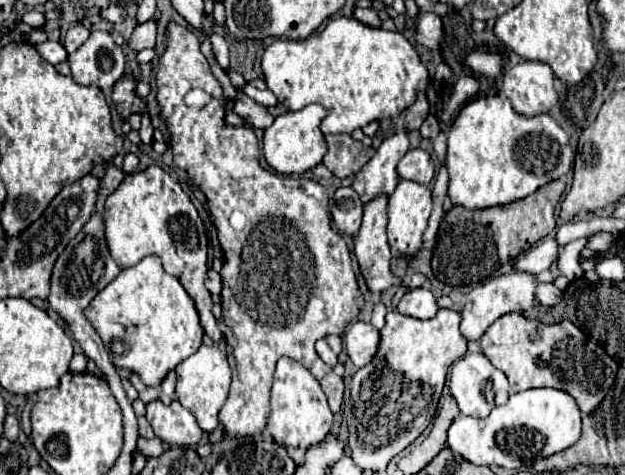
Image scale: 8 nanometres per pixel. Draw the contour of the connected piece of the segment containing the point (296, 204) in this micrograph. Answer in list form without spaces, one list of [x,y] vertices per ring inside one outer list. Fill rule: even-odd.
[[[170,23],[168,25],[168,49],[166,53],[160,57],[160,65],[158,65],[158,75],[156,75],[156,81],[158,81],[158,103],[160,103],[160,109],[162,109],[162,115],[166,119],[166,127],[168,131],[172,133],[172,151],[174,151],[174,161],[176,165],[182,169],[182,165],[186,167],[186,173],[190,175],[190,179],[200,187],[200,191],[206,195],[208,199],[208,207],[212,211],[212,219],[214,219],[214,225],[218,229],[218,241],[222,245],[222,251],[224,251],[224,267],[220,271],[222,275],[222,319],[218,321],[218,327],[220,331],[224,333],[226,337],[226,355],[228,355],[228,363],[230,363],[230,369],[232,369],[232,387],[230,387],[230,395],[226,399],[226,403],[222,405],[220,409],[220,425],[224,427],[224,435],[226,437],[232,437],[232,439],[238,439],[238,437],[250,437],[250,435],[260,435],[268,423],[268,411],[270,411],[270,387],[272,387],[272,377],[274,377],[274,367],[276,367],[276,361],[280,357],[292,357],[296,359],[298,363],[302,363],[306,369],[310,369],[310,373],[320,381],[328,401],[330,401],[330,411],[336,415],[340,413],[340,405],[342,405],[342,393],[344,393],[344,381],[342,377],[338,377],[330,365],[326,365],[316,349],[314,349],[314,343],[318,339],[324,339],[326,335],[330,333],[336,333],[340,335],[346,325],[358,317],[358,313],[364,309],[366,301],[364,301],[364,295],[360,293],[360,287],[358,287],[358,281],[354,277],[354,271],[352,271],[352,265],[350,265],[350,253],[348,253],[348,245],[346,241],[336,233],[332,231],[330,227],[330,211],[328,211],[328,193],[326,189],[312,181],[312,179],[298,179],[298,177],[290,177],[290,175],[276,175],[272,171],[266,171],[260,167],[258,163],[258,139],[254,135],[254,129],[252,127],[230,127],[224,123],[224,107],[222,107],[222,101],[224,101],[224,95],[222,95],[222,85],[220,81],[212,75],[210,71],[210,65],[206,61],[206,57],[200,53],[200,41],[186,29],[186,27],[180,27],[176,23]],[[192,89],[204,89],[212,99],[206,107],[202,109],[192,109],[184,103],[184,95]]]

